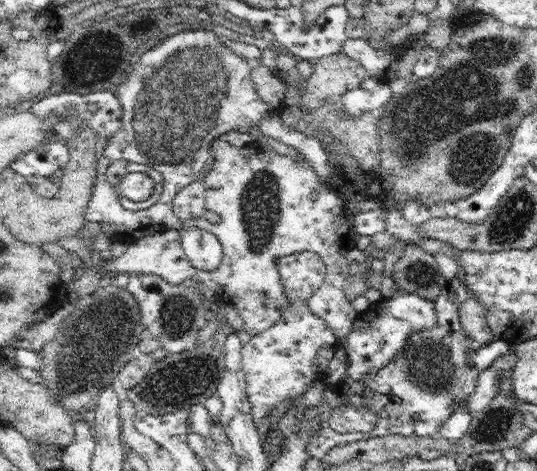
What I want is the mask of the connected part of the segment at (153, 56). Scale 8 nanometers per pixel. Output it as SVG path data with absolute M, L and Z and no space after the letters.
M190 31L180 32L176 36L170 36L168 40L161 41L154 50L148 50L140 62L134 66L132 74L126 78L126 82L120 86L118 94L120 105L123 109L122 126L116 131L106 144L104 151L97 160L97 177L91 194L92 208L96 208L96 202L112 204L115 199L114 188L106 181L105 172L112 162L125 160L146 164L157 170L163 176L163 191L160 201L151 208L140 211L140 216L116 222L111 218L106 220L94 220L94 210L86 212L85 220L92 222L108 222L116 224L116 234L130 234L125 240L136 241L140 237L159 232L161 229L173 229L180 231L182 249L193 267L200 271L211 271L220 266L223 257L221 242L212 232L199 228L183 228L182 221L173 212L173 200L175 196L191 182L203 176L203 170L208 158L211 156L212 142L224 137L231 129L240 131L250 130L250 127L259 126L262 118L271 112L271 106L260 99L256 93L248 60L241 55L236 55L226 44L220 44L214 32Z

